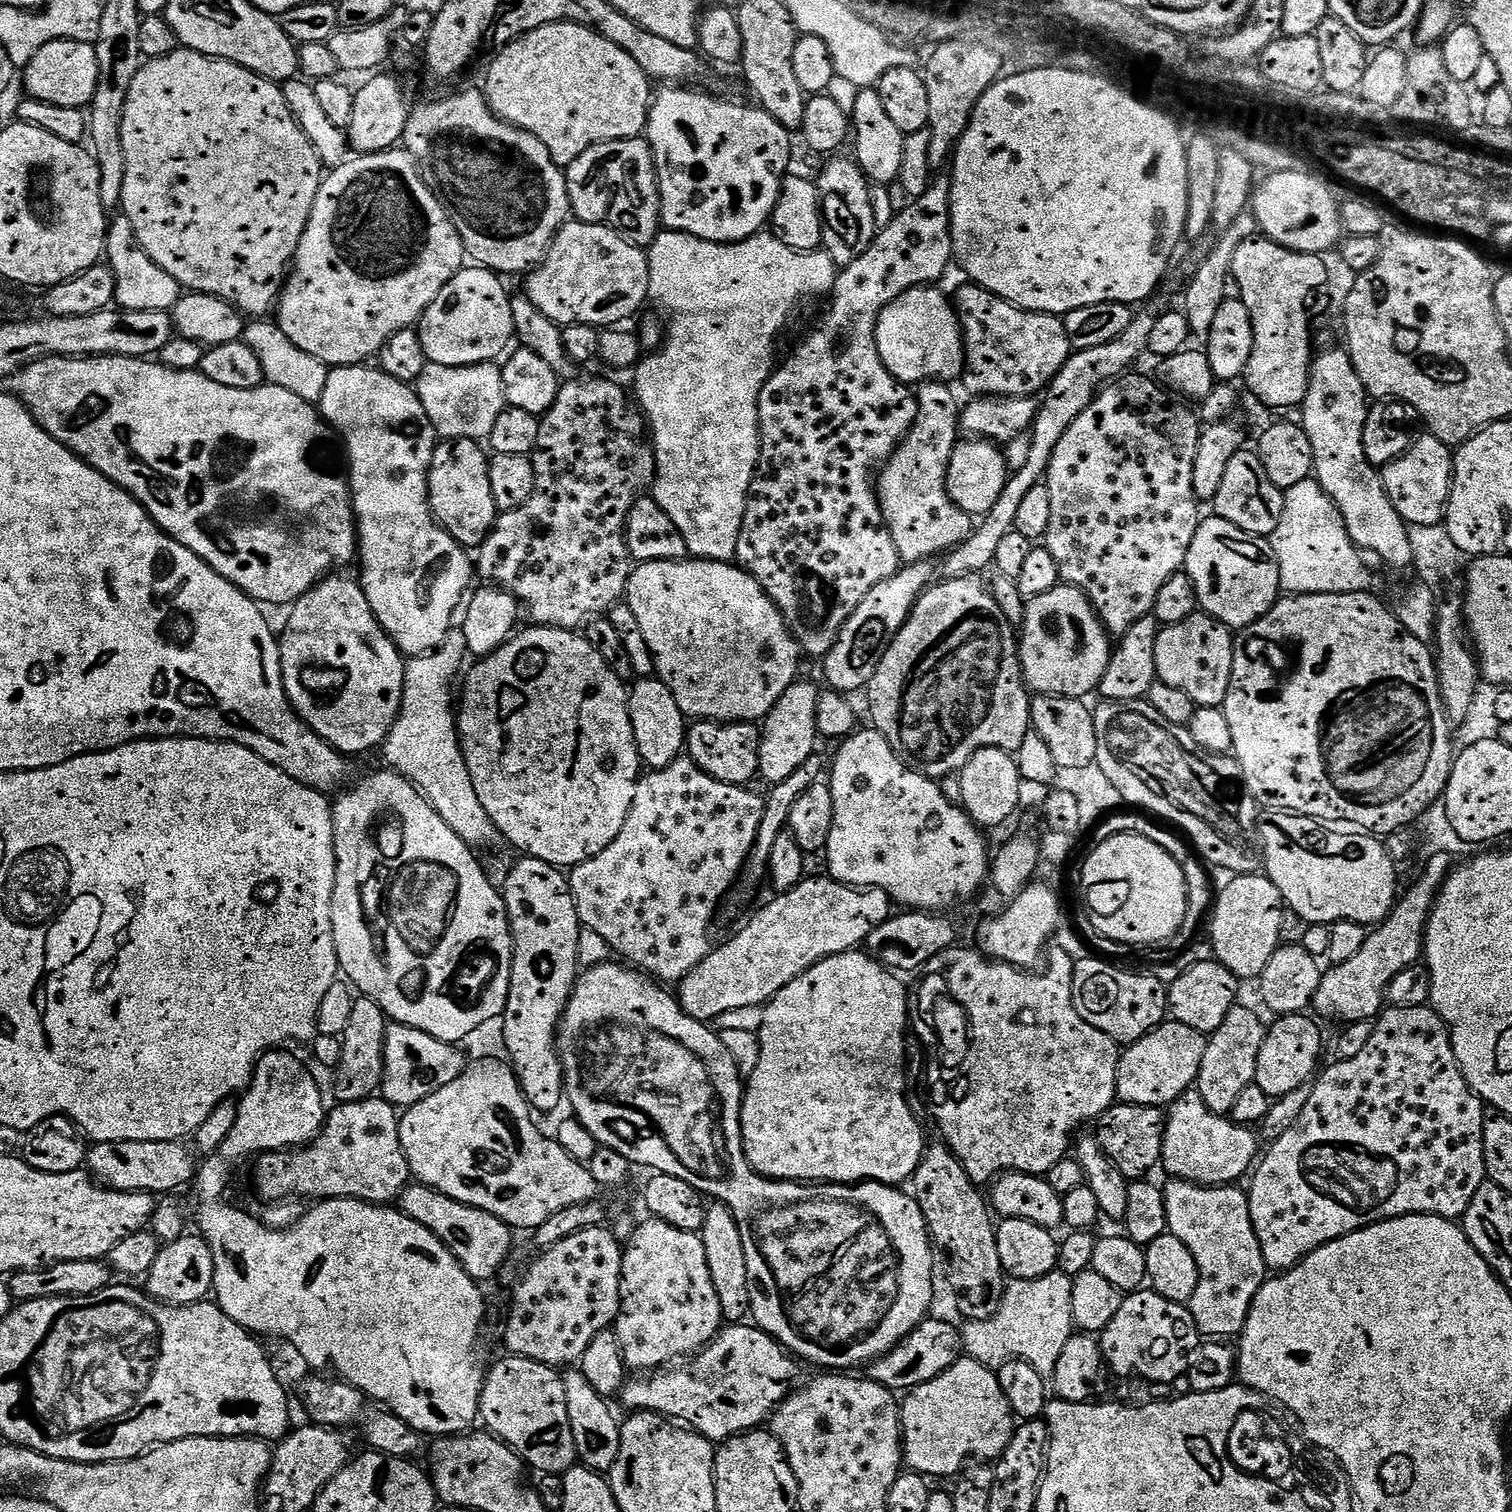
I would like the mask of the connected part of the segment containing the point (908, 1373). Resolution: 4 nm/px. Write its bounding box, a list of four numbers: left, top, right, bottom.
[866,1319,964,1394]

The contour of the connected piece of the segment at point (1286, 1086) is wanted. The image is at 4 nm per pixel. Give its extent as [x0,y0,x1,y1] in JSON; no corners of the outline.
[1256,1014,1320,1097]

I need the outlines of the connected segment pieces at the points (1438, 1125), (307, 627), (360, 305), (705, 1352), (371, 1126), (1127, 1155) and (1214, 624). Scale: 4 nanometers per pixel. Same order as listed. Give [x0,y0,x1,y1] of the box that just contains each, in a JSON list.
[[1247,1006,1486,1273],[279,574,405,754],[274,146,466,368],[622,1322,797,1442],[256,1098,410,1206],[1094,1102,1165,1181],[1154,614,1234,708]]

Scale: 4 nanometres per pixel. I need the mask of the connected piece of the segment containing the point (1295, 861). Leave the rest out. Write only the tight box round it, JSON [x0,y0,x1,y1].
[1258,810,1398,926]

